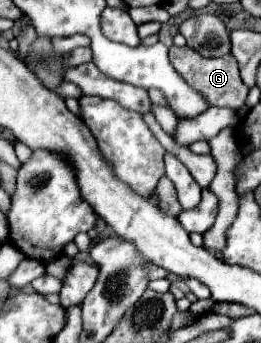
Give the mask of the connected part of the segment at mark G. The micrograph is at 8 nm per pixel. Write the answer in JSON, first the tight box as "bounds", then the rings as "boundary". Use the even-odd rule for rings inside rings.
{"bounds":[169,46,239,108],"boundary":[[[171,46],[169,62],[191,88],[195,88],[197,92],[201,92],[205,96],[205,100],[211,106],[231,108],[231,100],[235,100],[239,96],[239,66],[237,66],[237,60],[233,58],[233,54],[225,54],[221,58],[203,58],[199,52],[191,50],[189,46],[185,46],[185,48]]]}

